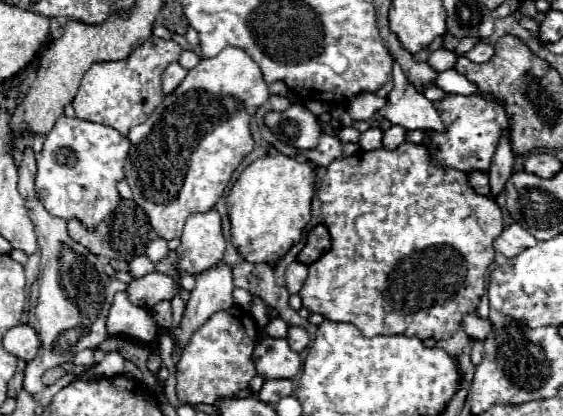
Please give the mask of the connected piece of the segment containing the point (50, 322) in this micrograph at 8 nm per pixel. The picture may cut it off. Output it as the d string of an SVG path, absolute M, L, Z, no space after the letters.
M26 147L22 153L22 163L18 165L18 191L26 201L30 211L30 219L36 227L38 245L40 245L40 275L30 287L28 301L28 325L36 331L40 339L40 351L36 359L26 365L24 389L32 395L44 389L42 373L46 369L58 367L74 359L74 355L82 349L98 347L106 337L106 317L112 305L112 299L118 291L124 291L128 285L108 277L104 271L104 261L98 255L92 255L86 247L70 239L66 231L66 221L50 215L44 205L36 197L34 189L36 175L36 153L32 147Z

